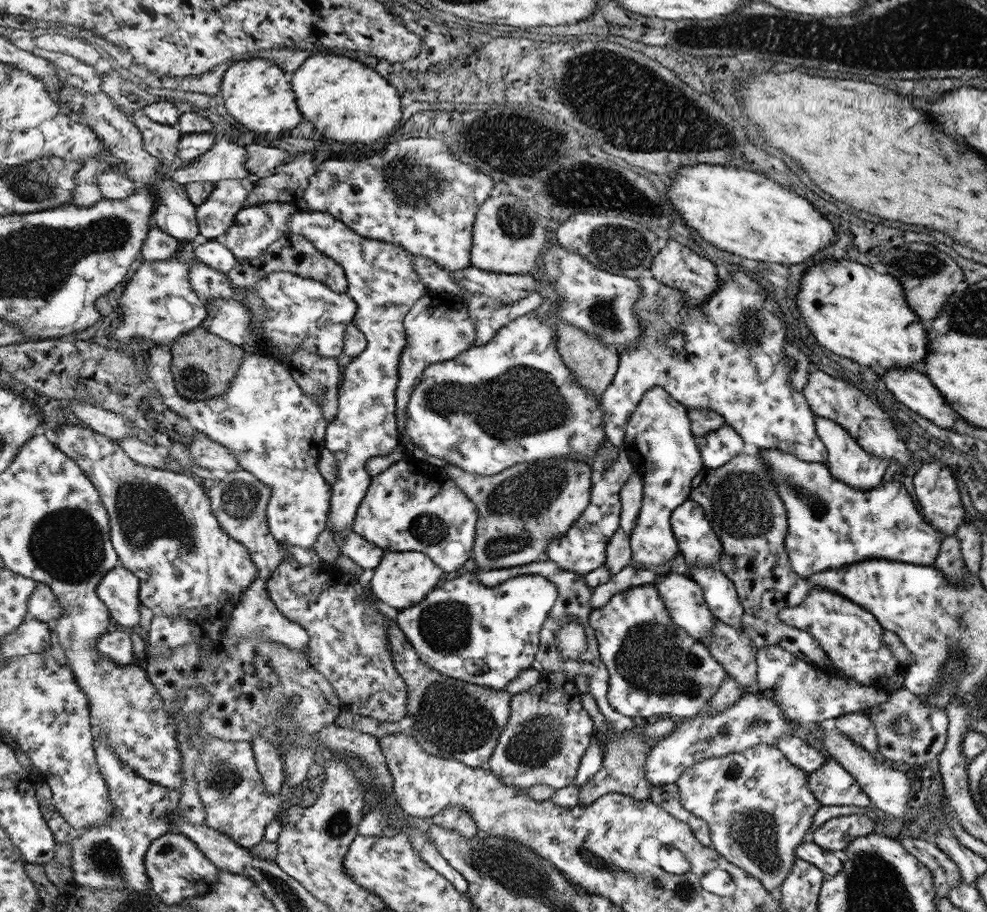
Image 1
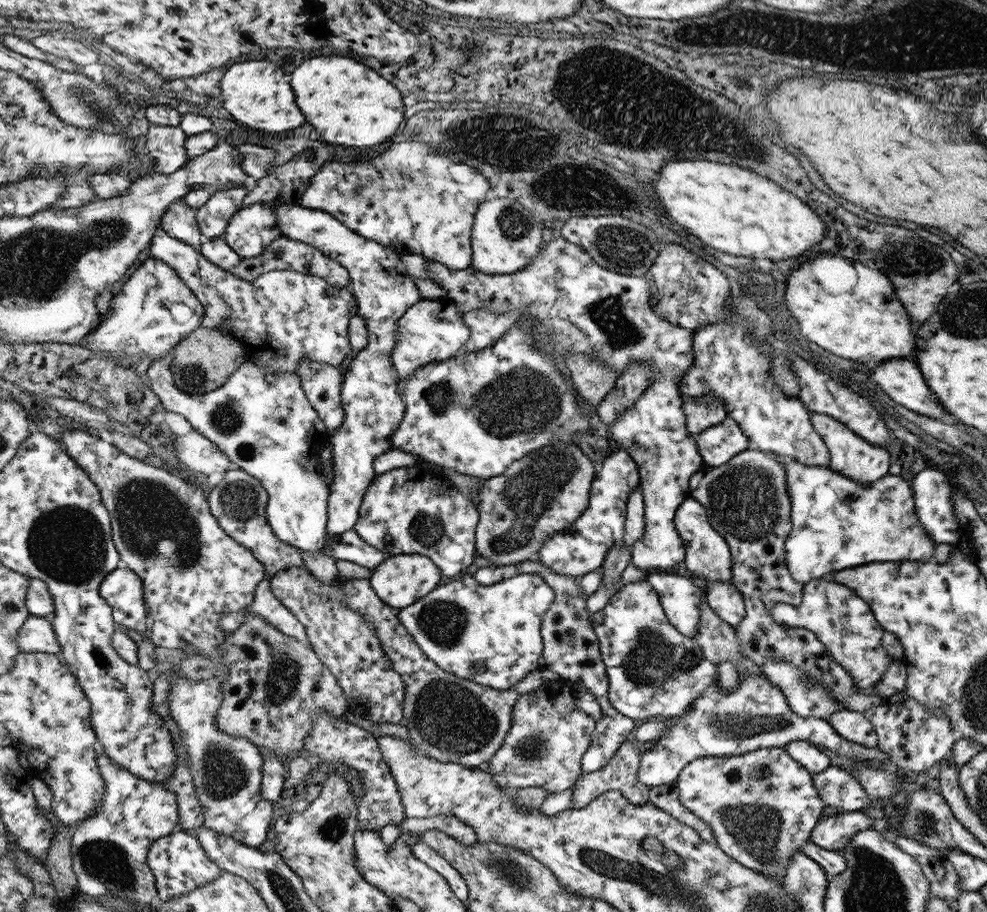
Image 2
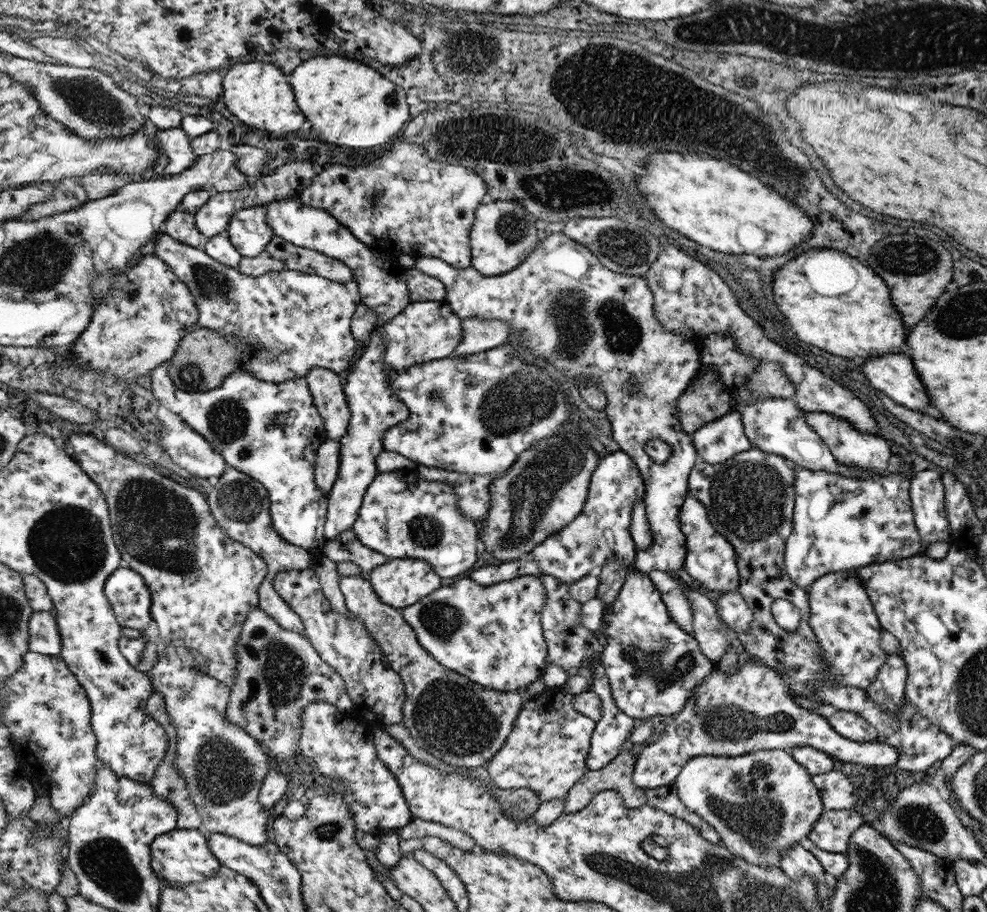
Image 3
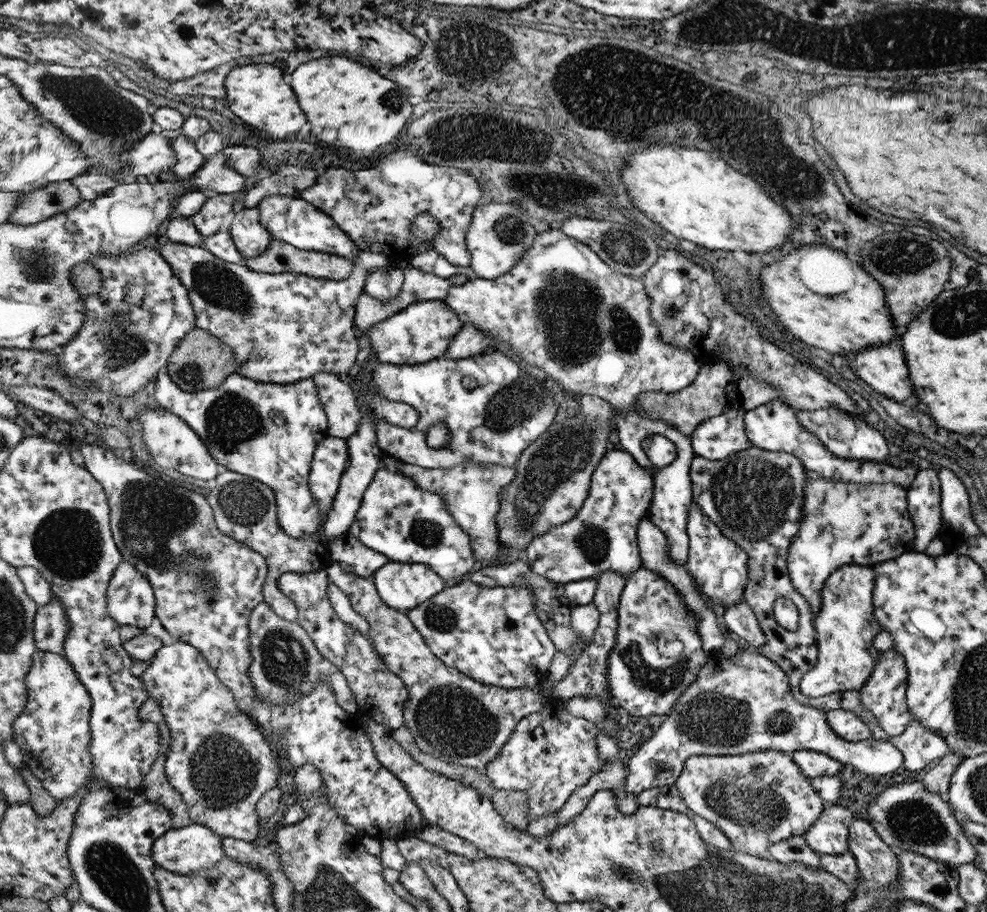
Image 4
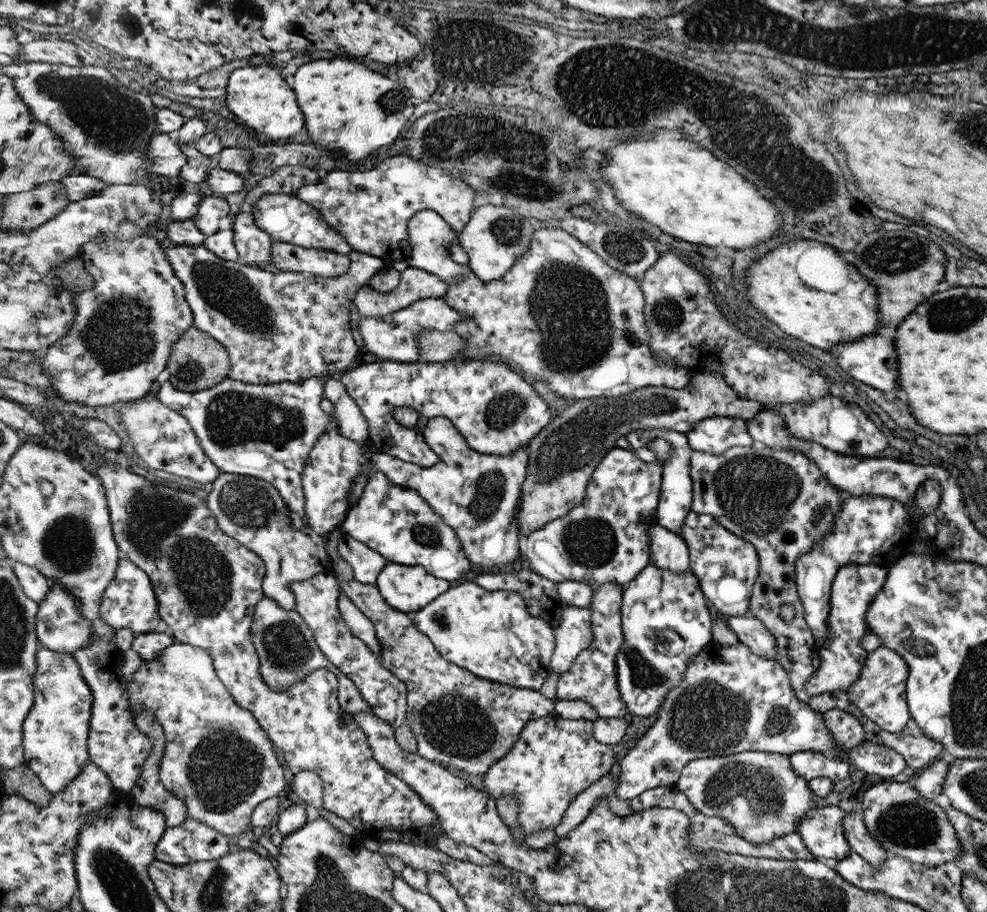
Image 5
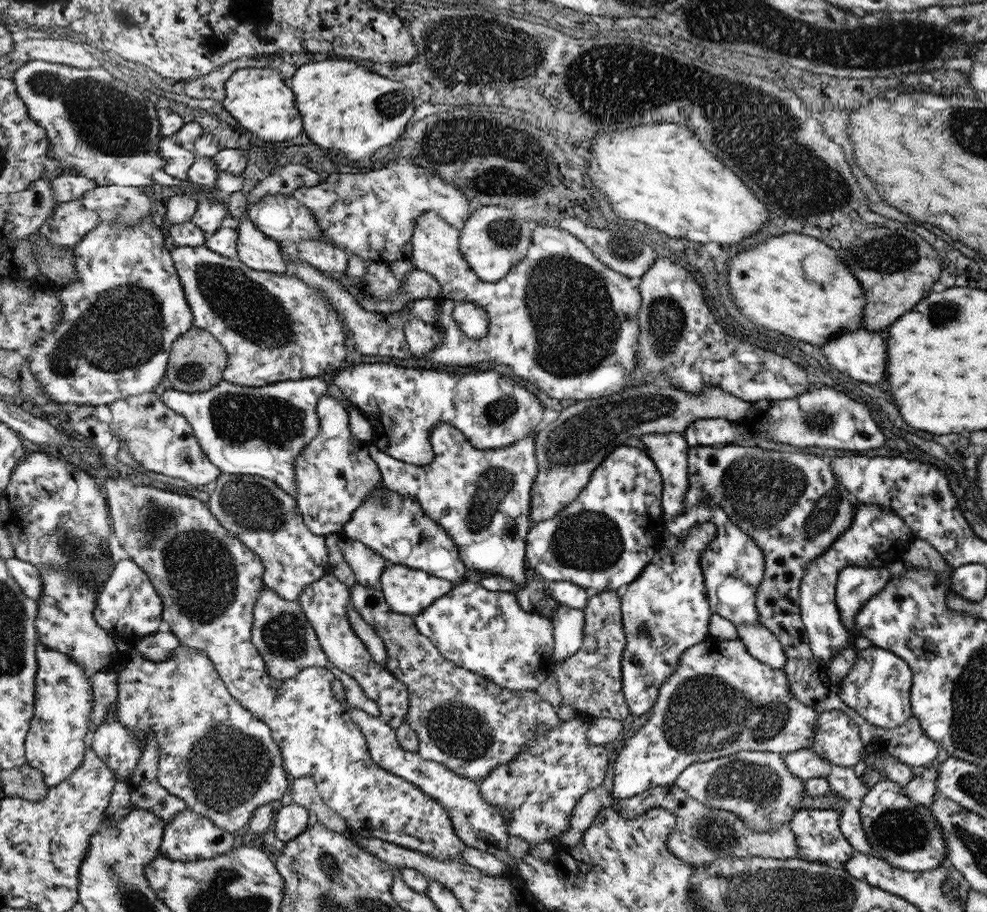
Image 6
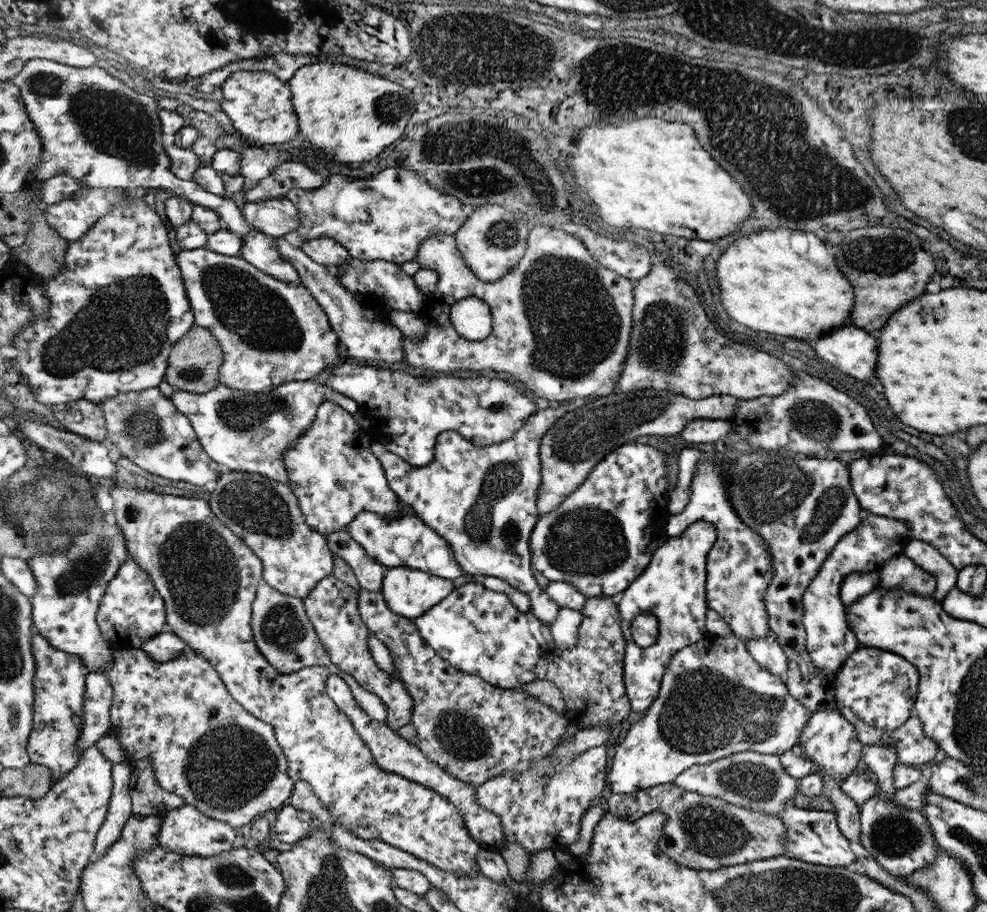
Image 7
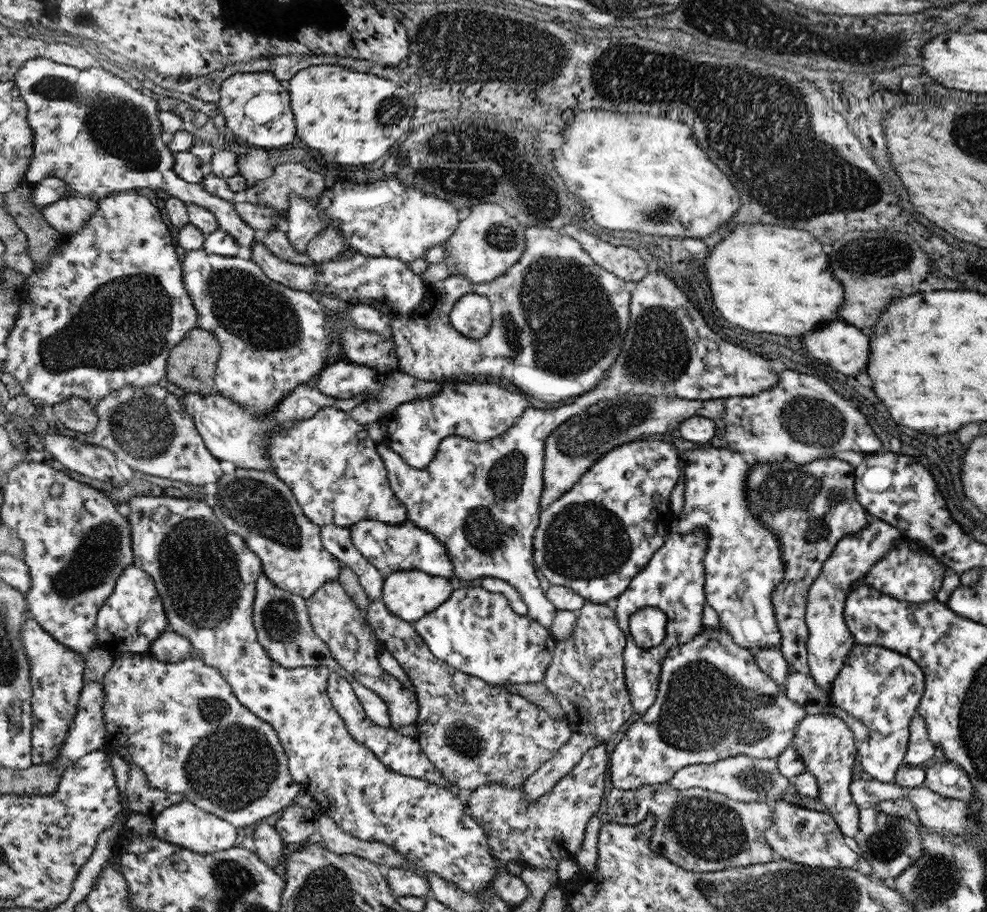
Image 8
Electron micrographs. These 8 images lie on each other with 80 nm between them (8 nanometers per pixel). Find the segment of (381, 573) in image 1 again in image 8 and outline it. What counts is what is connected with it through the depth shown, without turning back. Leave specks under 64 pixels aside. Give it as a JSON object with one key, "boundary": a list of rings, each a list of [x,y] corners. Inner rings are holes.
{"boundary":[[[398,570],[383,579],[380,598],[397,618],[412,624],[416,619],[433,612],[442,602],[447,601],[454,585],[454,582],[446,578],[425,574],[420,570]]]}

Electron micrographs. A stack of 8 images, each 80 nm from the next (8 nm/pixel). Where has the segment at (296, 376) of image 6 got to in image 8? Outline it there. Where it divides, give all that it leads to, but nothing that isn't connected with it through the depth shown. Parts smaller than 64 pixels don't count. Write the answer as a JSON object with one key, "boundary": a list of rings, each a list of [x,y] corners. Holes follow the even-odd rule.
{"boundary":[[[203,250],[187,251],[181,260],[185,291],[197,313],[196,326],[208,330],[220,344],[214,373],[215,391],[225,395],[250,415],[261,418],[286,397],[295,385],[310,382],[323,368],[329,356],[327,312],[307,291],[291,290],[273,282],[251,259],[207,254]]]}

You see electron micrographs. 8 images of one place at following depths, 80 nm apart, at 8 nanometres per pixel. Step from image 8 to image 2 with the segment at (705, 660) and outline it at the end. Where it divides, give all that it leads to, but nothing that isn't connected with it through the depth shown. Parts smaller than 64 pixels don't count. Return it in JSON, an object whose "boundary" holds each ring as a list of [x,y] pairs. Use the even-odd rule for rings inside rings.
{"boundary":[[[754,666],[739,675],[737,687],[733,691],[721,691],[718,682],[707,687],[701,692],[701,698],[675,718],[672,725],[665,728],[656,741],[647,745],[647,750],[641,756],[638,778],[649,789],[673,784],[680,770],[697,758],[729,757],[761,748],[784,749],[791,741],[807,741],[854,761],[878,760],[889,763],[889,757],[881,753],[877,746],[867,749],[867,746],[841,738],[825,719],[803,718],[793,714],[781,691],[777,691],[777,687],[773,687]]]}

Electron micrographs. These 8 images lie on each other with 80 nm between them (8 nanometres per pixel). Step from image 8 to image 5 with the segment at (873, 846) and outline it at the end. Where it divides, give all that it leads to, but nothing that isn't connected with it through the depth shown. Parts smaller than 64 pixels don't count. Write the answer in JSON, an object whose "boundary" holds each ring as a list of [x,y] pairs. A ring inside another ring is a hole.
{"boundary":[[[883,646],[868,652],[858,679],[845,691],[849,702],[881,731],[901,733],[911,720],[907,704],[908,667],[896,651]],[[875,782],[861,799],[859,814],[863,815],[865,827],[888,855],[902,856],[910,863],[932,867],[955,862],[962,854],[962,846],[944,810],[932,800],[919,800],[918,792],[910,782]]]}

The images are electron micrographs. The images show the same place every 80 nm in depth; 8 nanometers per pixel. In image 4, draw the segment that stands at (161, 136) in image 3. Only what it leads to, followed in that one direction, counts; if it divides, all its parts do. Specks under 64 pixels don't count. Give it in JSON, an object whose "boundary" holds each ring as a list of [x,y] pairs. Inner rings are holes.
{"boundary":[[[177,135],[170,140],[170,147],[176,158],[170,170],[180,180],[190,179],[204,164],[205,156],[196,150],[191,140],[183,135]]]}

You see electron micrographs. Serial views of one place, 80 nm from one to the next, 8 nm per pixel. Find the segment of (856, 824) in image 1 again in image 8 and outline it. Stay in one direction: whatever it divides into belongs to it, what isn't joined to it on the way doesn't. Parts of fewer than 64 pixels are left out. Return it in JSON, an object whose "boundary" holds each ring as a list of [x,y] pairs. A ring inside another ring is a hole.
{"boundary":[[[778,800],[772,806],[771,827],[765,831],[766,843],[775,857],[789,862],[822,869],[851,869],[858,855],[851,852],[836,826],[835,818],[827,812],[815,811]]]}

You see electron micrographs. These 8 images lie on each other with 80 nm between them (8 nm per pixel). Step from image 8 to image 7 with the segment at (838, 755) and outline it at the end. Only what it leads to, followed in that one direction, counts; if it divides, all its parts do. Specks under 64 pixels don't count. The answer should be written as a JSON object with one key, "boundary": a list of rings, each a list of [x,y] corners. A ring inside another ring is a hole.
{"boundary":[[[820,711],[813,713],[809,718],[808,725],[800,734],[798,747],[804,751],[813,762],[813,766],[818,767],[818,774],[823,778],[823,793],[830,800],[833,808],[831,812],[836,814],[836,826],[841,835],[849,839],[849,842],[860,842],[860,814],[857,814],[857,805],[852,798],[849,798],[840,789],[840,782],[844,781],[849,772],[855,768],[861,751],[860,739],[856,737],[856,730],[843,715],[838,711]]]}

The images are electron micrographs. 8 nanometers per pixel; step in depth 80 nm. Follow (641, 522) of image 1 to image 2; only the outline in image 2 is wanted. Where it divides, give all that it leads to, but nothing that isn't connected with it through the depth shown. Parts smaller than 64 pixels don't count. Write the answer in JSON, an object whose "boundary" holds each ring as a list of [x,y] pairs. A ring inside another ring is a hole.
{"boundary":[[[555,238],[555,240],[549,241],[545,246],[545,249],[535,257],[533,257],[532,262],[523,270],[516,270],[513,274],[503,274],[503,273],[485,273],[483,271],[475,270],[472,266],[463,270],[451,270],[447,266],[443,266],[440,262],[428,262],[425,269],[425,274],[428,274],[428,278],[431,278],[439,287],[443,288],[447,293],[445,299],[449,299],[454,302],[457,306],[458,313],[461,317],[464,316],[466,312],[470,310],[475,310],[476,308],[485,309],[488,311],[493,311],[496,313],[502,313],[508,311],[509,309],[516,309],[517,307],[523,307],[524,311],[527,308],[527,314],[529,314],[529,320],[535,326],[545,326],[547,332],[551,334],[553,339],[553,350],[559,354],[562,360],[567,358],[567,355],[571,353],[587,353],[590,357],[589,360],[601,360],[603,364],[609,364],[611,366],[611,372],[614,372],[614,377],[618,377],[625,366],[629,366],[629,362],[645,362],[651,366],[651,372],[654,374],[654,380],[650,382],[648,388],[644,389],[641,397],[638,398],[636,402],[630,408],[626,408],[624,412],[618,414],[616,420],[614,420],[614,426],[609,427],[612,433],[612,440],[617,446],[618,450],[625,451],[636,463],[637,470],[639,471],[640,480],[638,485],[640,486],[642,492],[642,501],[644,504],[643,508],[643,532],[640,539],[635,540],[631,544],[631,564],[638,569],[644,570],[646,572],[651,572],[653,568],[655,570],[664,571],[670,570],[674,564],[684,560],[684,541],[677,534],[675,527],[675,515],[676,511],[679,509],[681,504],[690,496],[690,490],[688,487],[688,480],[697,472],[697,469],[703,464],[703,459],[700,457],[699,449],[696,446],[696,439],[690,434],[686,426],[686,418],[682,406],[682,397],[680,392],[678,392],[678,382],[680,378],[687,374],[687,370],[693,366],[693,355],[692,355],[692,332],[690,330],[684,329],[683,327],[673,326],[665,321],[663,318],[653,313],[651,309],[651,289],[649,284],[643,279],[643,277],[637,277],[633,275],[617,274],[616,271],[605,270],[605,267],[601,267],[597,262],[593,262],[592,256],[587,255],[587,252],[581,250],[581,248],[569,243],[563,238]]]}

